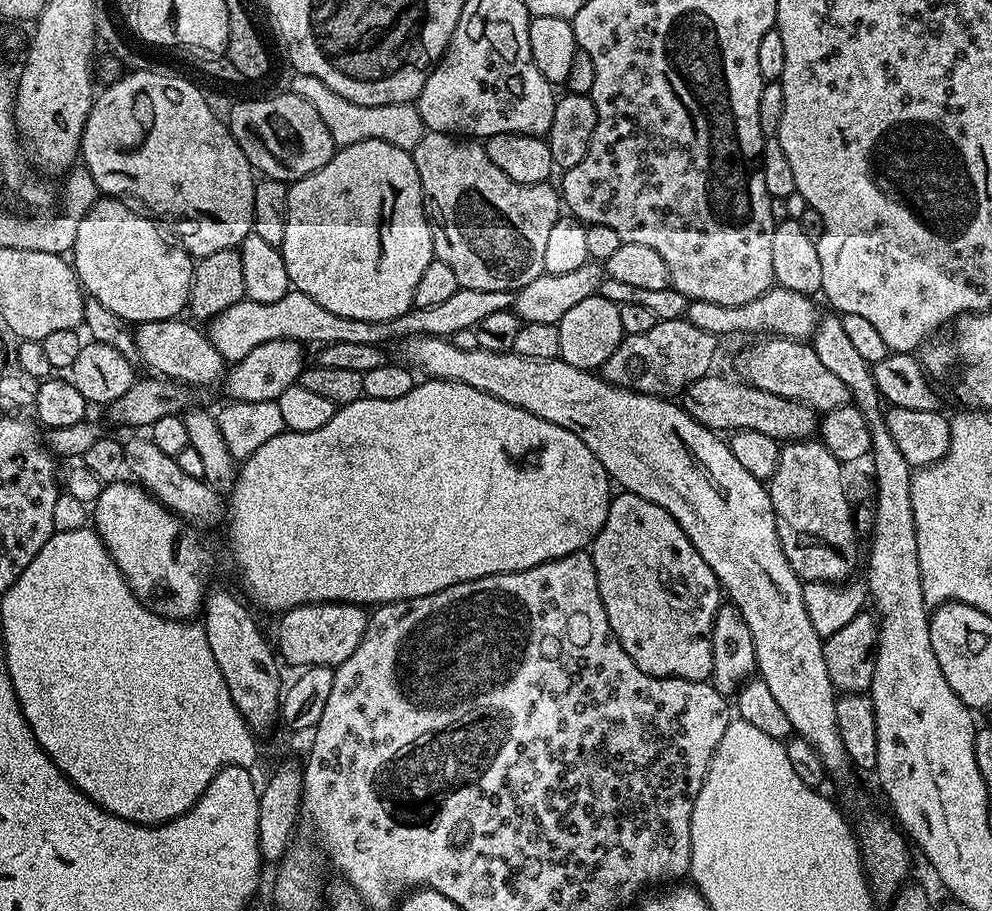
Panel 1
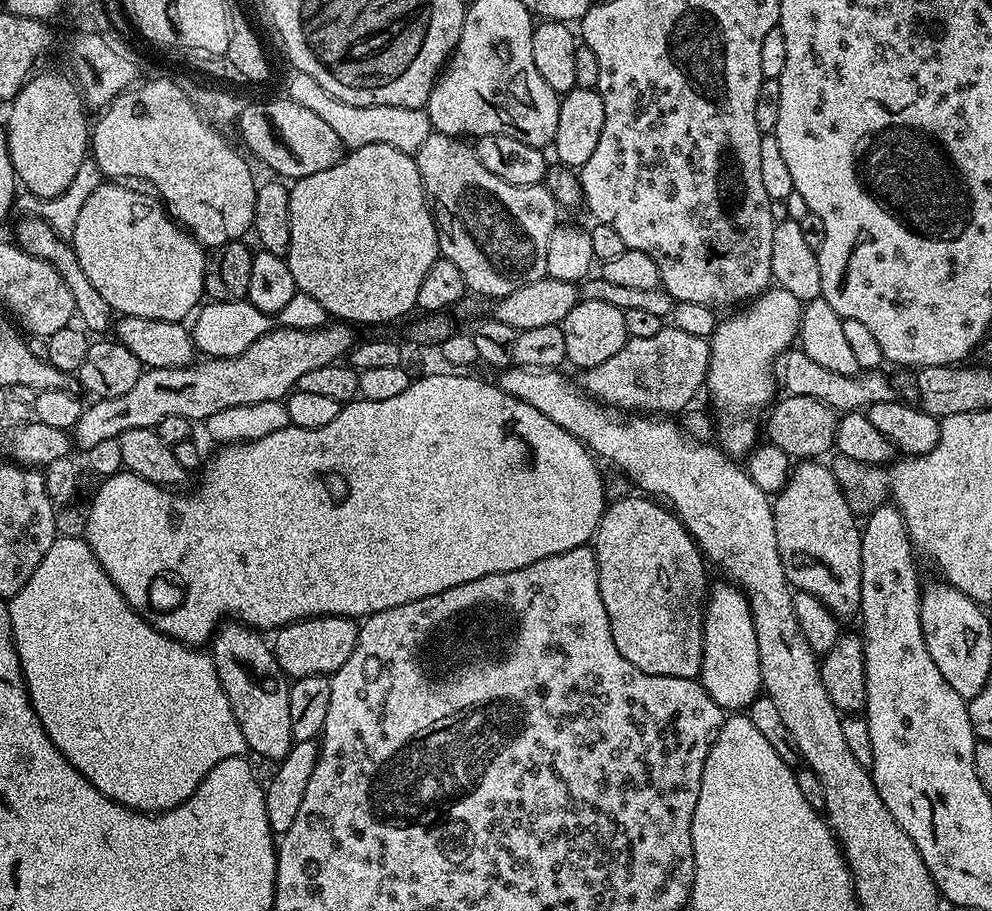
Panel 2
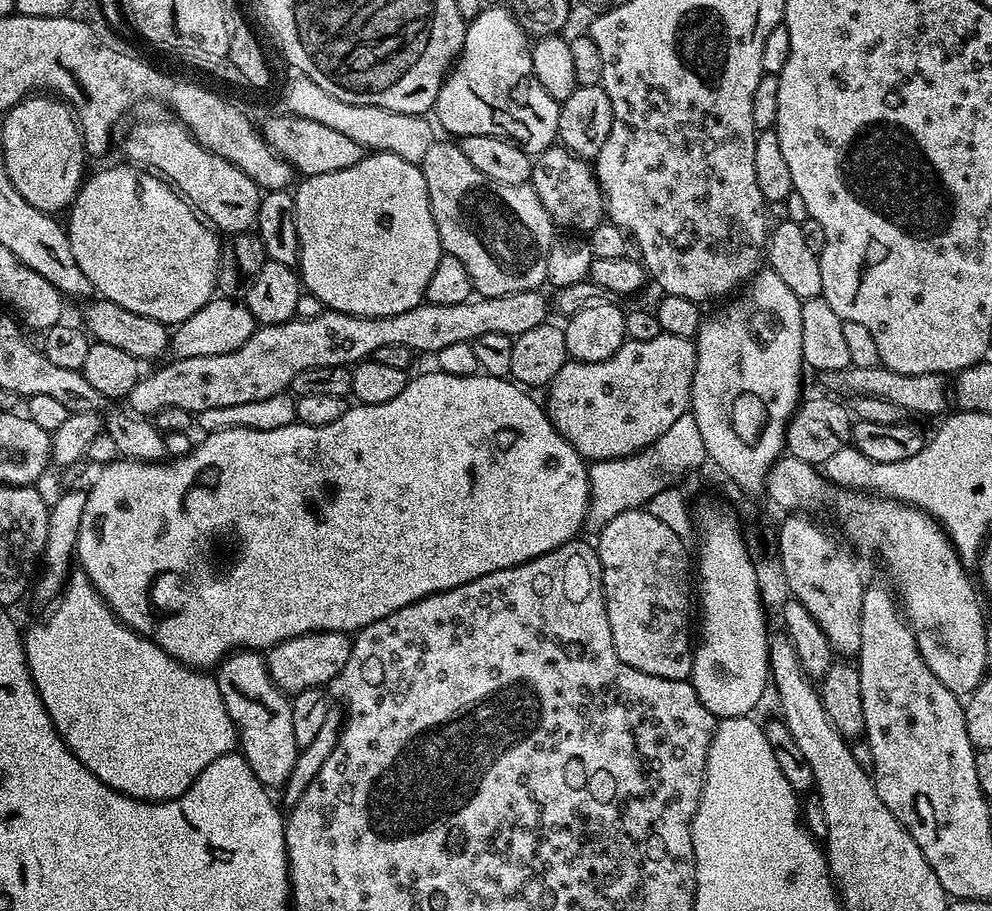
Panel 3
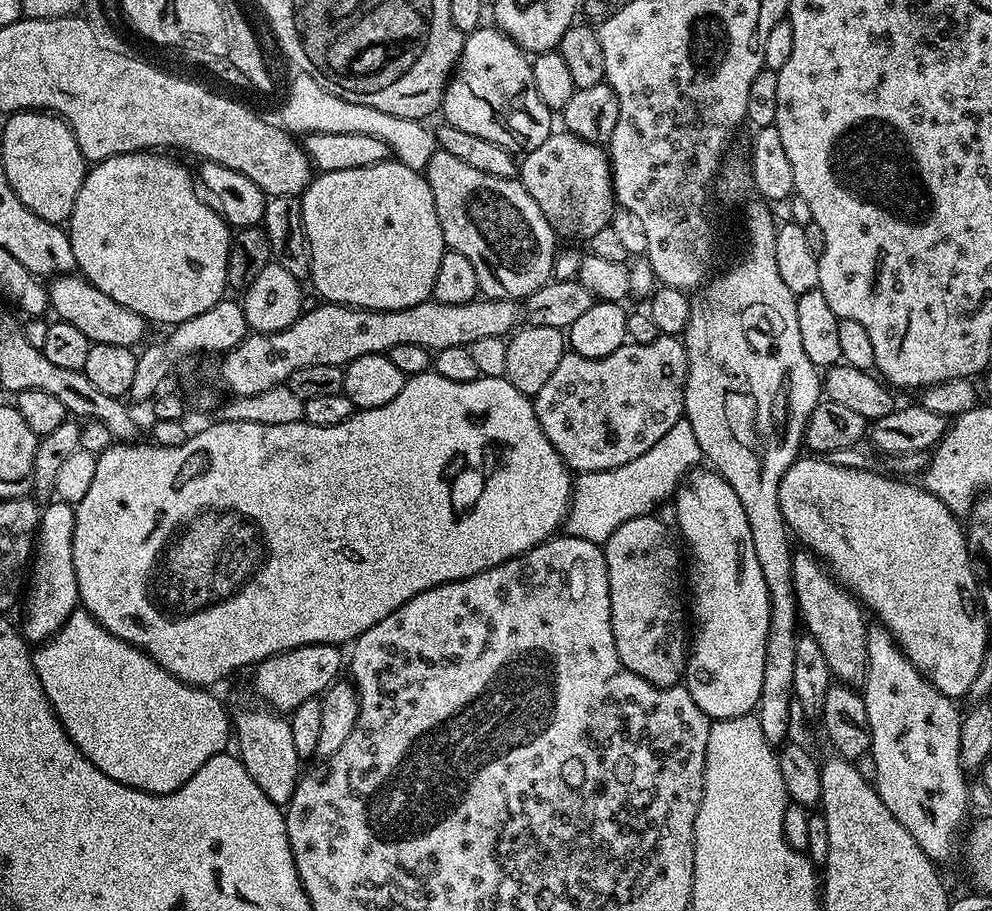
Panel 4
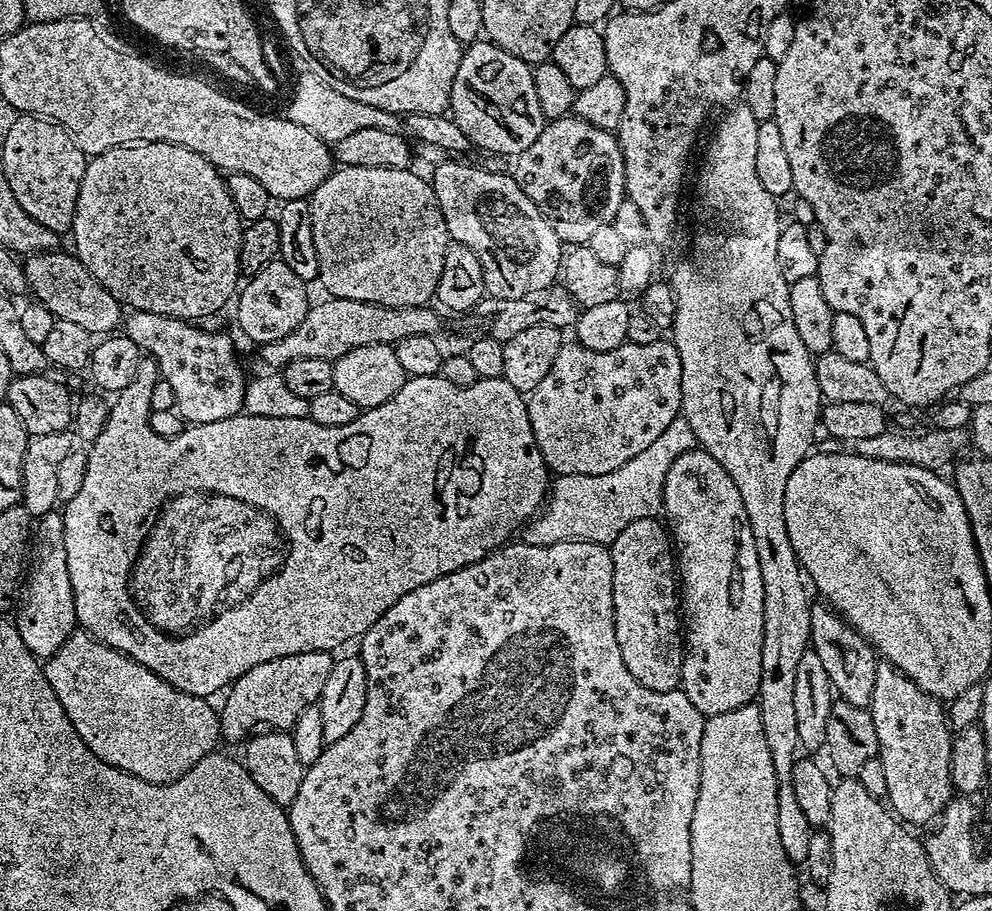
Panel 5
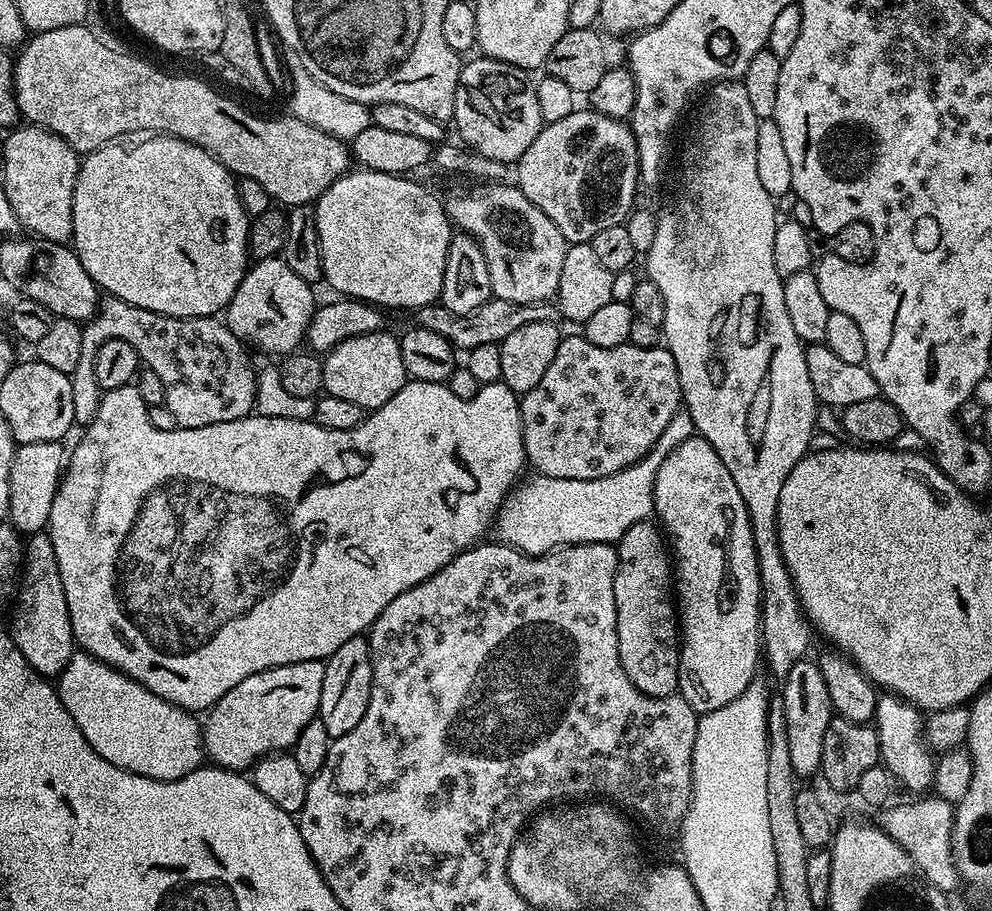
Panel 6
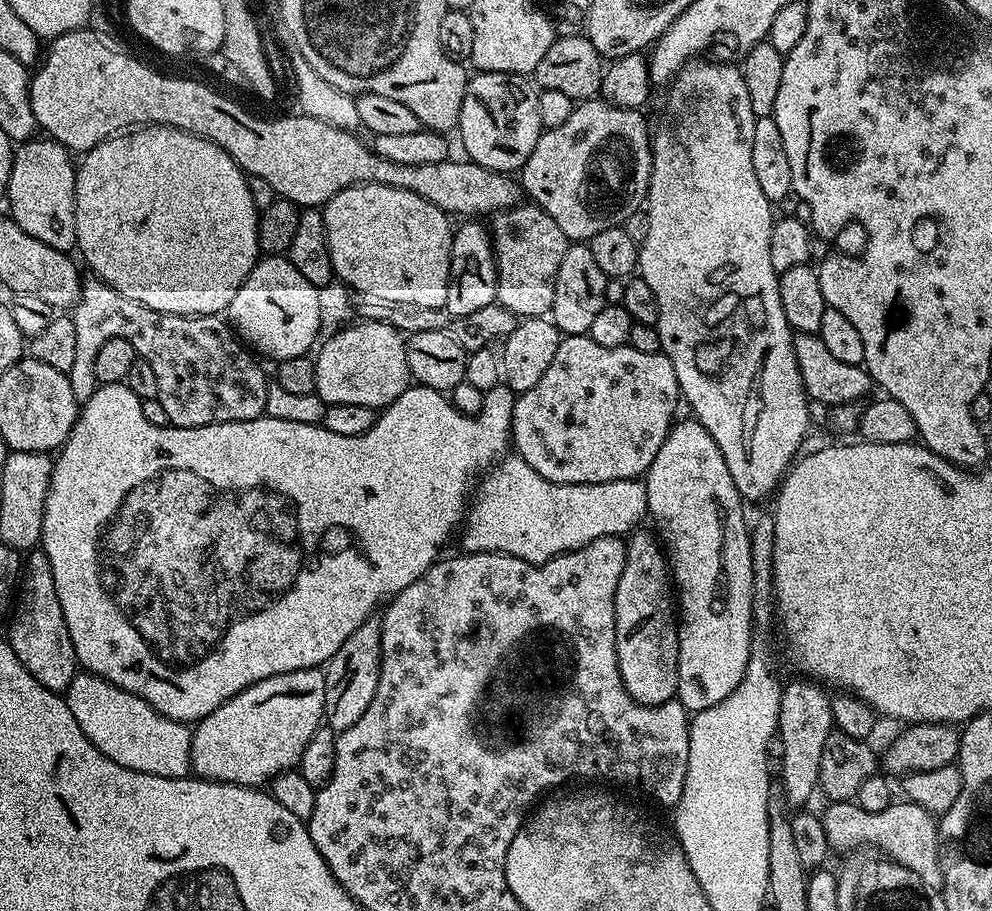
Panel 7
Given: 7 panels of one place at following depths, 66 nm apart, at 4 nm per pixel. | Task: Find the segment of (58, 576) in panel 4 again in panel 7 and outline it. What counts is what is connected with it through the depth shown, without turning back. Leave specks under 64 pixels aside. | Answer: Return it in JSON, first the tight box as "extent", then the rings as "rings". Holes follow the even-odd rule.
{"extent":[6,549,80,693],"rings":[[[33,549],[25,557],[9,622],[10,628],[6,633],[6,639],[18,656],[18,660],[42,686],[46,686],[51,692],[65,693],[80,667],[54,587],[53,571],[43,549]]]}

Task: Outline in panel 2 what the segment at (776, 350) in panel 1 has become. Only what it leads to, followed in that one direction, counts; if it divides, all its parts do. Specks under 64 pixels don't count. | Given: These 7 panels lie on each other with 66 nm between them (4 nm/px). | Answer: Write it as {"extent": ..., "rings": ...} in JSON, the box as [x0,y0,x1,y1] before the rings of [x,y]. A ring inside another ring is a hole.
{"extent":[774,346,898,414],"rings":[[[796,346],[789,348],[777,358],[774,371],[779,387],[787,395],[809,396],[815,400],[821,400],[823,404],[830,406],[832,411],[837,414],[858,412],[867,409],[869,404],[890,402],[897,399],[898,396],[891,378],[883,376],[883,371],[864,370],[855,376],[834,374],[834,370],[826,370],[826,366],[806,358],[806,354]]]}

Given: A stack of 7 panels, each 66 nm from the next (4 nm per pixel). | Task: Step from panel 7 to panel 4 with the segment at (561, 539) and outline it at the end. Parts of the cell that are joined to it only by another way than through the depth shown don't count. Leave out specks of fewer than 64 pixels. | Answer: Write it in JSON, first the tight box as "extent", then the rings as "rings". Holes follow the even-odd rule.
{"extent":[566,418,702,545],"rings":[[[682,418],[646,450],[646,454],[638,454],[634,462],[626,462],[626,466],[618,466],[614,470],[602,470],[601,472],[582,472],[575,477],[572,489],[572,502],[568,505],[568,518],[566,521],[567,535],[586,538],[590,542],[603,545],[622,526],[622,522],[630,522],[630,518],[653,515],[656,507],[664,499],[671,497],[680,486],[680,481],[688,475],[689,471],[701,463],[702,457],[698,438],[694,438],[694,426],[690,426],[687,418]]]}

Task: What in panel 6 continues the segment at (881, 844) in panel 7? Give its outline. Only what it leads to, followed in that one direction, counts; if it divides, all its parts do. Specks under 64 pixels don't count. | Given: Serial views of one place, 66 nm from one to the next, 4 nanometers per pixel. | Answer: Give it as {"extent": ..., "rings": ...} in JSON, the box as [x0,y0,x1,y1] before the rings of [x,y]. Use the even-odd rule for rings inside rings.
{"extent":[878,798,961,894],"rings":[[[928,798],[917,799],[920,800],[917,804],[893,803],[885,807],[879,813],[881,816],[878,824],[887,836],[894,838],[894,842],[902,846],[902,850],[906,850],[906,854],[910,854],[910,858],[922,873],[923,879],[934,885],[938,891],[952,894],[956,884],[961,883],[960,875],[956,872],[956,863],[952,857],[952,827],[956,810],[953,801],[939,798],[924,799]]]}

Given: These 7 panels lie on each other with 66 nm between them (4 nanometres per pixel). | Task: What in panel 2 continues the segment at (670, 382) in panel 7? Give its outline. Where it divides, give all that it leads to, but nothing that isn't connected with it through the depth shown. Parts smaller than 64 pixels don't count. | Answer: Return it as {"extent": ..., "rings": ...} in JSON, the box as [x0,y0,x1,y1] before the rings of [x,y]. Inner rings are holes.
{"extent":[578,326,708,414],"rings":[[[665,326],[661,332],[651,338],[629,338],[622,346],[622,350],[614,354],[614,358],[606,358],[606,362],[598,366],[583,369],[579,373],[578,384],[587,395],[589,392],[594,399],[600,400],[596,402],[613,410],[631,410],[636,414],[676,414],[672,412],[680,414],[691,405],[688,403],[695,398],[696,391],[699,388],[701,391],[705,387],[708,377],[708,358],[707,339],[695,337],[673,326]]]}

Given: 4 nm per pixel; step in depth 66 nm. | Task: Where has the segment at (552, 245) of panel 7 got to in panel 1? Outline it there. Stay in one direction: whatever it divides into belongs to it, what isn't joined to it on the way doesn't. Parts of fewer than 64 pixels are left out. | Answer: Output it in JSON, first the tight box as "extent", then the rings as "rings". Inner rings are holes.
{"extent":[411,131,562,293],"rings":[[[425,131],[424,137],[418,142],[416,148],[411,149],[412,161],[420,175],[420,185],[424,191],[424,212],[428,216],[428,225],[432,231],[432,250],[435,259],[446,262],[450,270],[454,270],[461,288],[482,291],[508,291],[517,293],[525,288],[534,278],[545,275],[543,259],[545,257],[546,242],[549,241],[550,230],[553,229],[557,219],[562,215],[562,196],[559,191],[551,188],[551,183],[519,184],[512,181],[490,160],[483,143],[472,138],[457,138],[446,132]]]}

